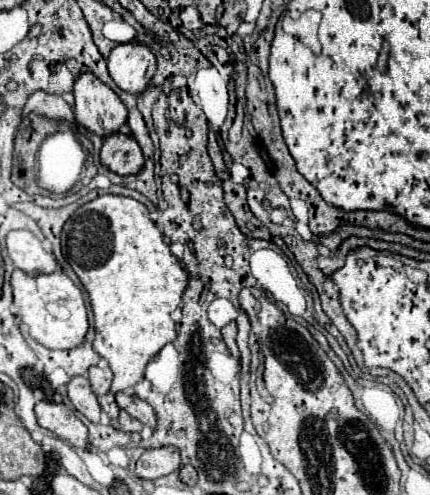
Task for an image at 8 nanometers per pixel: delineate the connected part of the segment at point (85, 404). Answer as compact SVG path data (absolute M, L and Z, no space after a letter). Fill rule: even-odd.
M72 377L68 383L68 397L76 411L86 415L92 423L100 423L100 403L98 397L90 389L90 381L86 377Z

